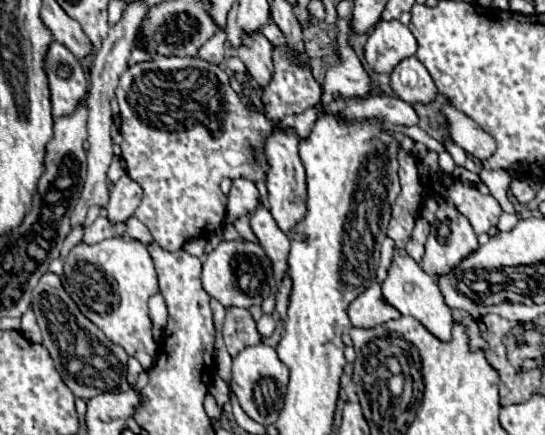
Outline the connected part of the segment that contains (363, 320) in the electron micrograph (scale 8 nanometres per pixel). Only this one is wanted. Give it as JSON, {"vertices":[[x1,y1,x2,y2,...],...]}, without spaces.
{"vertices":[[373,283,369,289,365,289,347,307,347,315,349,315,351,325,357,329,373,329,381,323,387,323,389,319,401,317,401,313,383,299,379,283]]}

